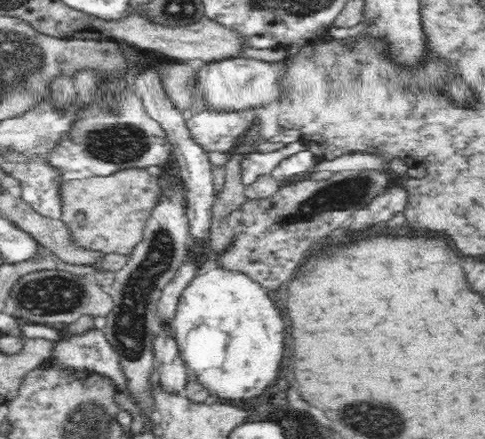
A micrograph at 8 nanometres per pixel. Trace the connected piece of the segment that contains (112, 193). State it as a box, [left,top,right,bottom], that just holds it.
[61,167,162,256]

